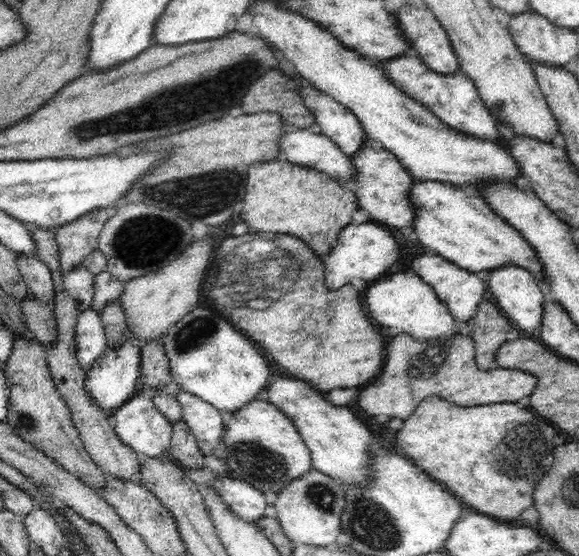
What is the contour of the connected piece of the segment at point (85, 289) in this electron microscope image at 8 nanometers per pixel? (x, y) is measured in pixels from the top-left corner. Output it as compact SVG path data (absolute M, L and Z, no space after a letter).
M83 266L76 267L76 269L64 274L63 288L66 290L68 297L76 302L80 311L86 311L91 307L94 295L94 279L95 276Z

